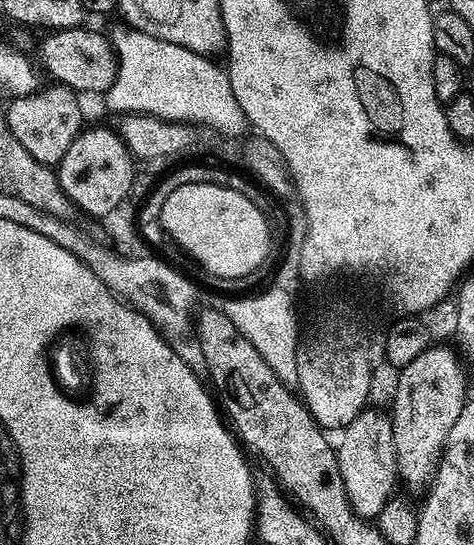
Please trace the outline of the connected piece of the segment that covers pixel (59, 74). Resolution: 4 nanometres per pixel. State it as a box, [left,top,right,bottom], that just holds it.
[41,28,117,95]

